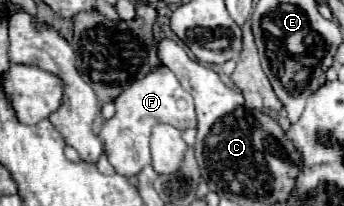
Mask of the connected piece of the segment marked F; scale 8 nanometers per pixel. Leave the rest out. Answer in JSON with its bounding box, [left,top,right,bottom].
[100,66,196,176]

